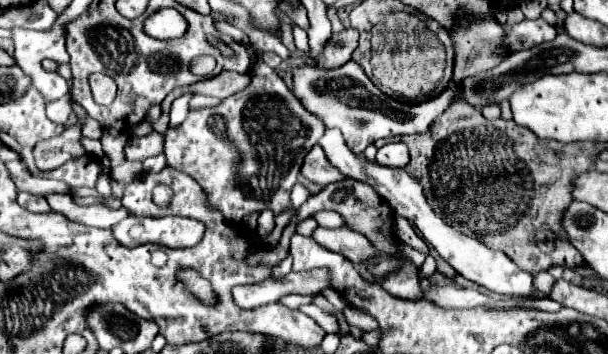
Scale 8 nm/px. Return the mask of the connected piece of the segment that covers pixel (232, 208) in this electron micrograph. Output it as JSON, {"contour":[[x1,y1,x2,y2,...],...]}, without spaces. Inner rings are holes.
{"contour":[[261,63,251,71,249,87,223,99,217,107,189,111,187,119,179,127,165,131,165,157,169,167,191,175,201,185,209,209,217,209,227,219,239,223,249,213,271,209,279,215,291,209,289,193,297,183,303,157,317,145,323,131,323,123,319,123,319,119,315,119,315,115,311,115,311,111,307,111,295,95,291,95,291,89,275,73,275,69]]}

